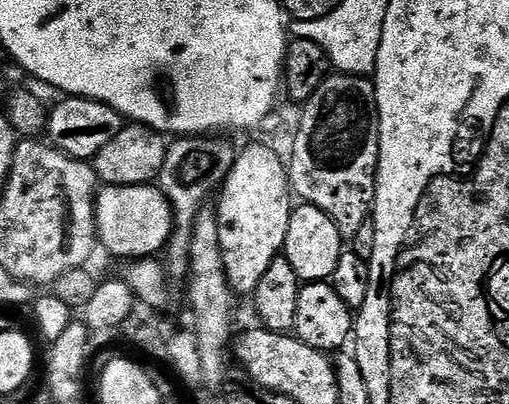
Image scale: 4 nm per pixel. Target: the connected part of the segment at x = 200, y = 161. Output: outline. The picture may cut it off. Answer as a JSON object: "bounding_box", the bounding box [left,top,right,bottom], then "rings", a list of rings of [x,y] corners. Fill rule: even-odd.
{"bounding_box":[157,134,237,277],"rings":[[[200,134],[172,139],[167,145],[165,166],[157,184],[163,189],[173,213],[173,231],[165,249],[165,264],[172,277],[188,275],[191,266],[190,244],[198,214],[212,203],[213,197],[222,189],[227,176],[233,170],[237,148],[227,140],[230,139]]]}

